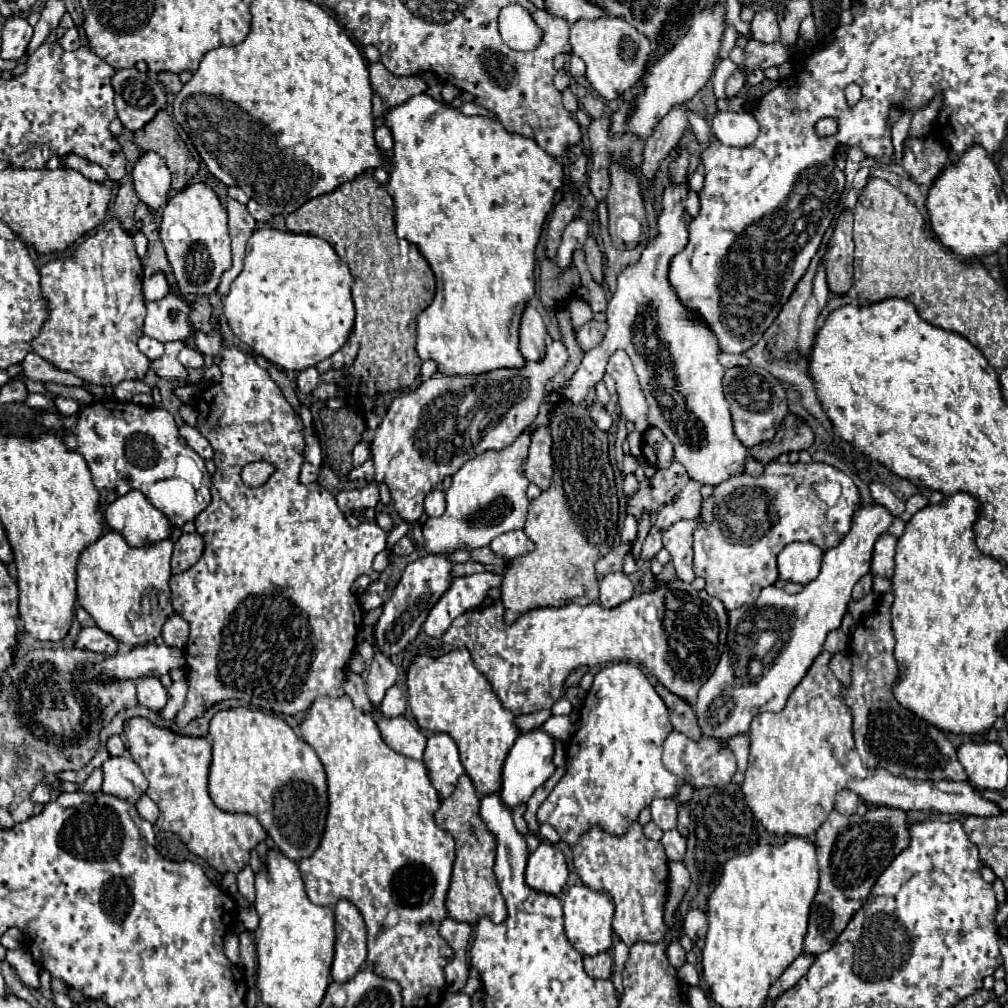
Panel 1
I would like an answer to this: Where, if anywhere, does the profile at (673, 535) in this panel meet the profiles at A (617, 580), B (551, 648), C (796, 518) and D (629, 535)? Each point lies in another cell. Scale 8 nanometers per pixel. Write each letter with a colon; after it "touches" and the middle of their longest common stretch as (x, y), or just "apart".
A: apart
B: touches (684, 580)
C: touches (692, 549)
D: apart

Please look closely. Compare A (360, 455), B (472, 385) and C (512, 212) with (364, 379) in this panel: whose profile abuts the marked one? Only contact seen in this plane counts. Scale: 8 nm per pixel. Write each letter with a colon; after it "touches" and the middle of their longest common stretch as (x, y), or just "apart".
A: apart
B: touches (411, 387)
C: touches (426, 262)

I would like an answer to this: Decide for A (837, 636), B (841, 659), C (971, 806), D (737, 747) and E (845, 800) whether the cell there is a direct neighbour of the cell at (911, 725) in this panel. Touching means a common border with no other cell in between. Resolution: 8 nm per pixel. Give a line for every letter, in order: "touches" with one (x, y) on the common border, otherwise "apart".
A: touches (847, 644)
B: touches (850, 669)
C: touches (880, 767)
D: apart
E: apart

